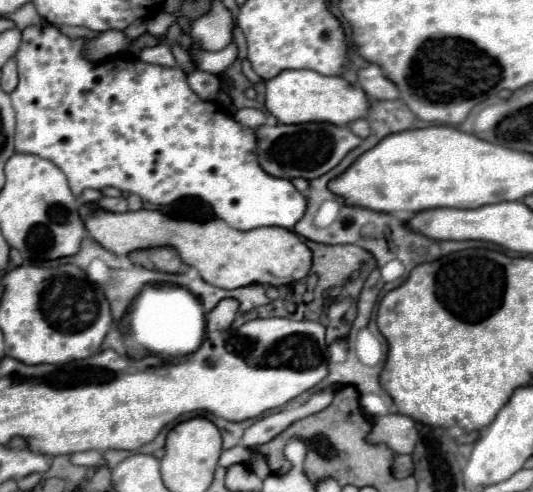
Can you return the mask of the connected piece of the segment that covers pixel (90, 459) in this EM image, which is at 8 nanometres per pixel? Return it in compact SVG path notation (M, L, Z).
M87 450L87 452L75 452L69 456L69 460L77 466L87 466L87 468L95 468L103 464L103 456L99 450Z

